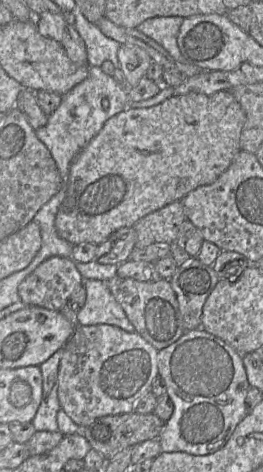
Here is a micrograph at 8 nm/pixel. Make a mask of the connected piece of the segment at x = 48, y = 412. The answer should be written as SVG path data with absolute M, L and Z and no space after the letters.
M63 348L57 350L39 367L42 372L43 394L40 406L32 420L36 431L58 431L57 413L61 406L58 399L58 372Z

